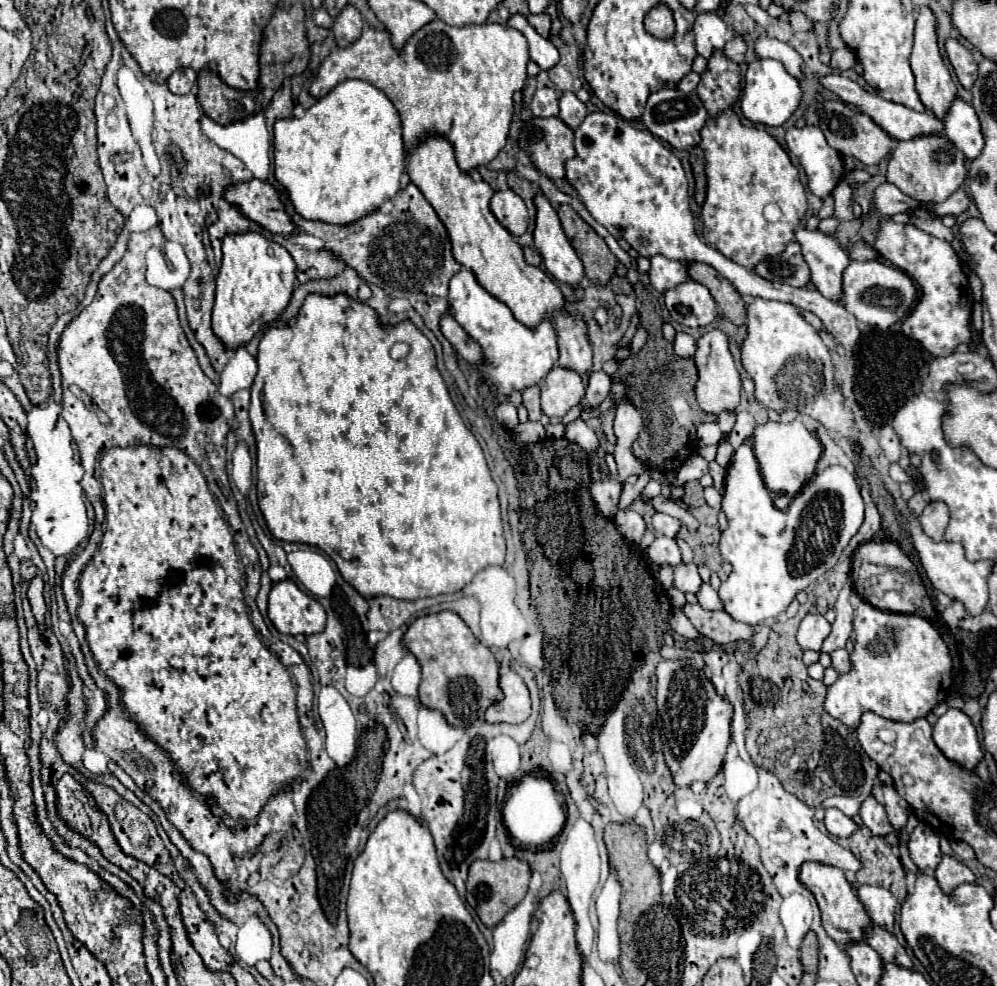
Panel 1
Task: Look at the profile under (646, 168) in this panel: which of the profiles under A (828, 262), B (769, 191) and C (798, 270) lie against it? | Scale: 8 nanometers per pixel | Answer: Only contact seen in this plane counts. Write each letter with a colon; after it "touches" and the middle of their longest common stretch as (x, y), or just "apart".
A: touches (828, 298)
B: touches (724, 255)
C: touches (777, 282)

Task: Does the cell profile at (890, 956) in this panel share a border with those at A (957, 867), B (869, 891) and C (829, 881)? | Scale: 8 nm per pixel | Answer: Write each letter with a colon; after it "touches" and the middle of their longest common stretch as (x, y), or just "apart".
A: apart
B: touches (883, 928)
C: touches (867, 933)

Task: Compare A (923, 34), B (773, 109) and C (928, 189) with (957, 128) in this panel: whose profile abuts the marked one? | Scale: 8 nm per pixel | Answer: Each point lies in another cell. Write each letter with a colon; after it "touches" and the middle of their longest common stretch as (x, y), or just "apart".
A: touches (948, 106)
B: apart
C: touches (956, 146)

